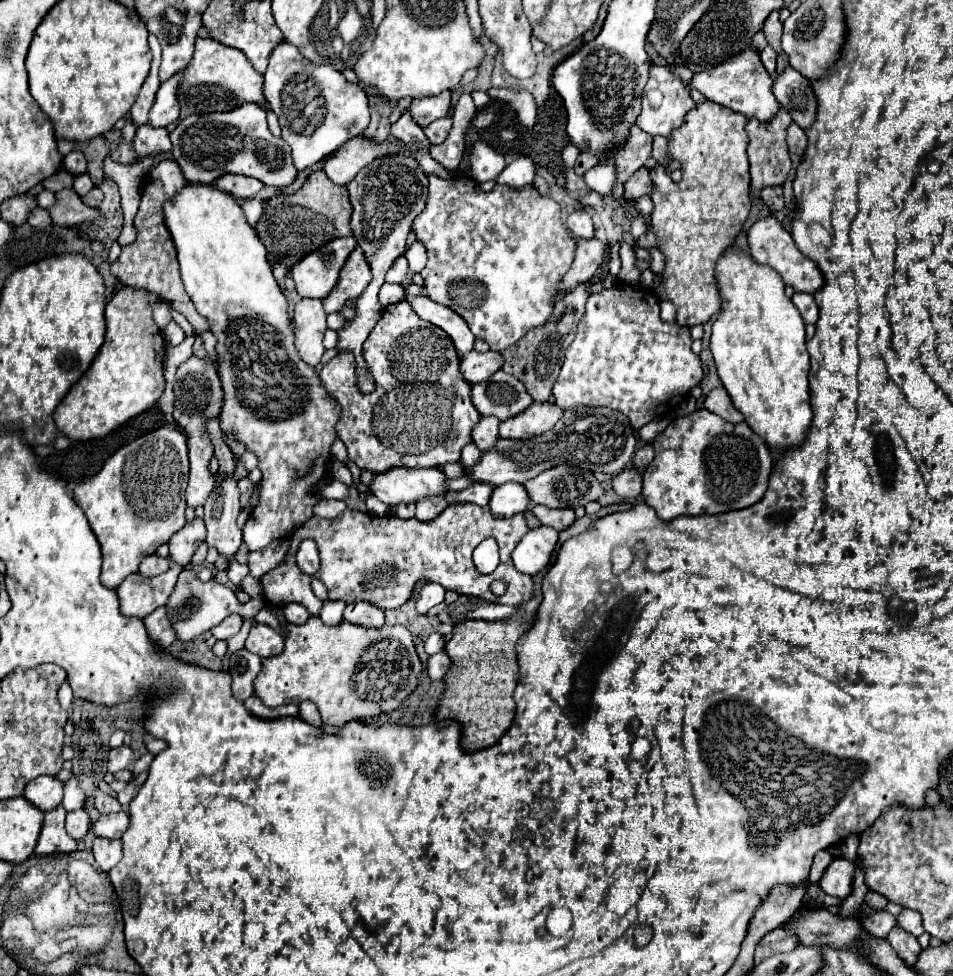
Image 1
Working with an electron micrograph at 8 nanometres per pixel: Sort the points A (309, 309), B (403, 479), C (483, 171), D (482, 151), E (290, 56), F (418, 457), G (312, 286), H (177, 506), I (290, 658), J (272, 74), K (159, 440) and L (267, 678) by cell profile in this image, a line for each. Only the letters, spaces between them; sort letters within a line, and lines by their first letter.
A
B
C D
E J
F
G
H K
I L

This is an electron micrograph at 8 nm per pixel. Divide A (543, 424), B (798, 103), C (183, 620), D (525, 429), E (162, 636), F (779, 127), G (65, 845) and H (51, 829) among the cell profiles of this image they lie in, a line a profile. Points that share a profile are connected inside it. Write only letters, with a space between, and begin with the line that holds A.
A D
B
C
E
F
G H

